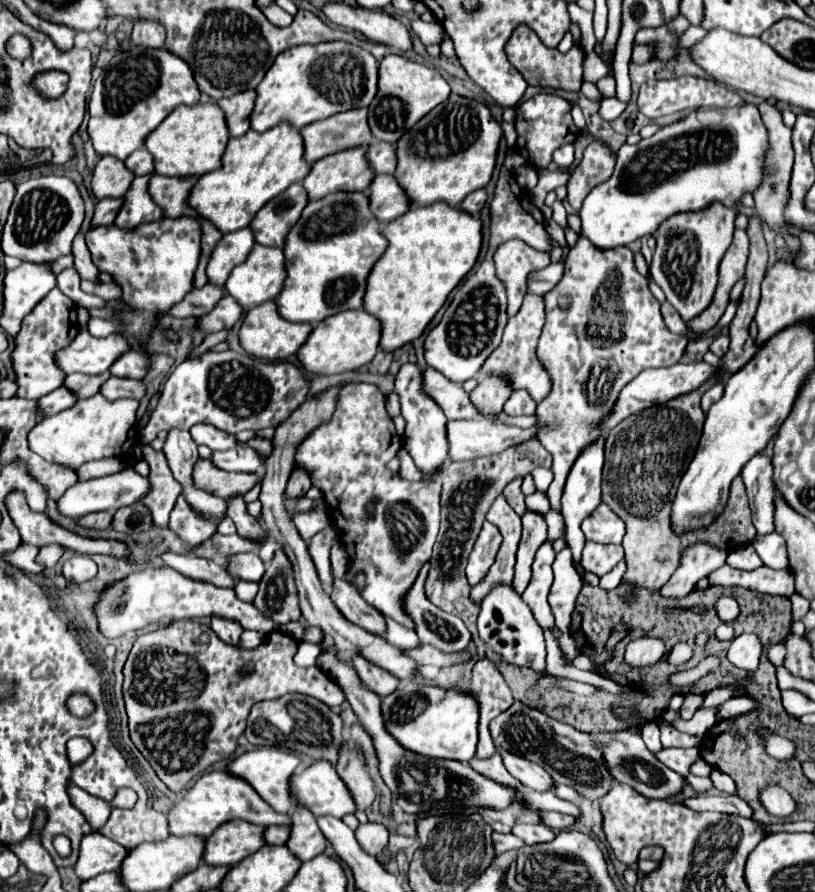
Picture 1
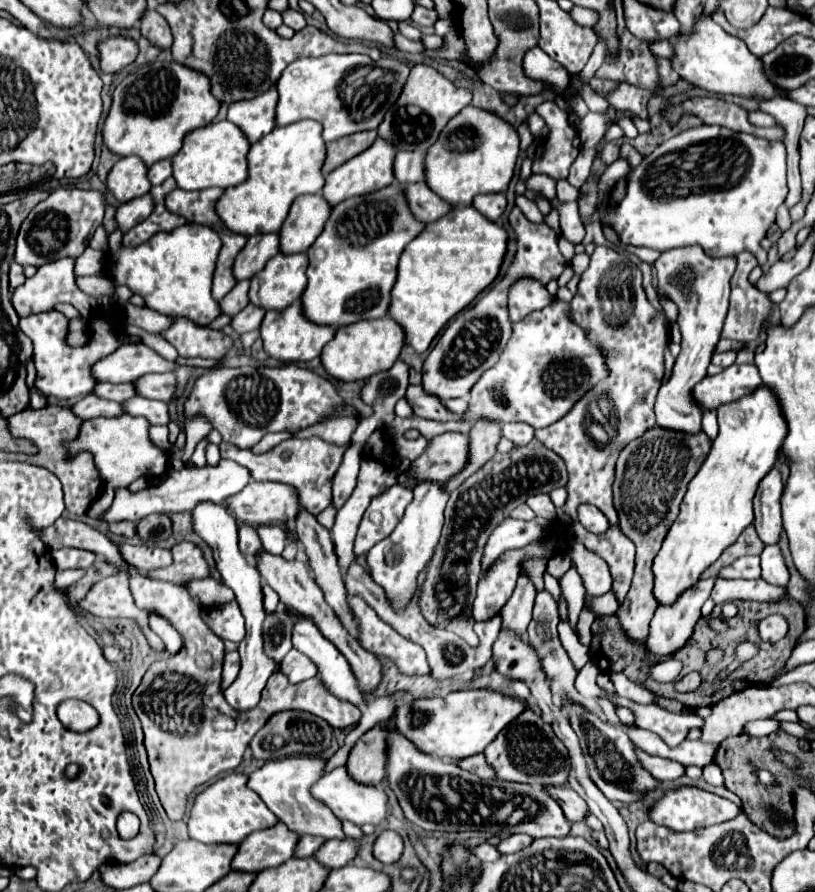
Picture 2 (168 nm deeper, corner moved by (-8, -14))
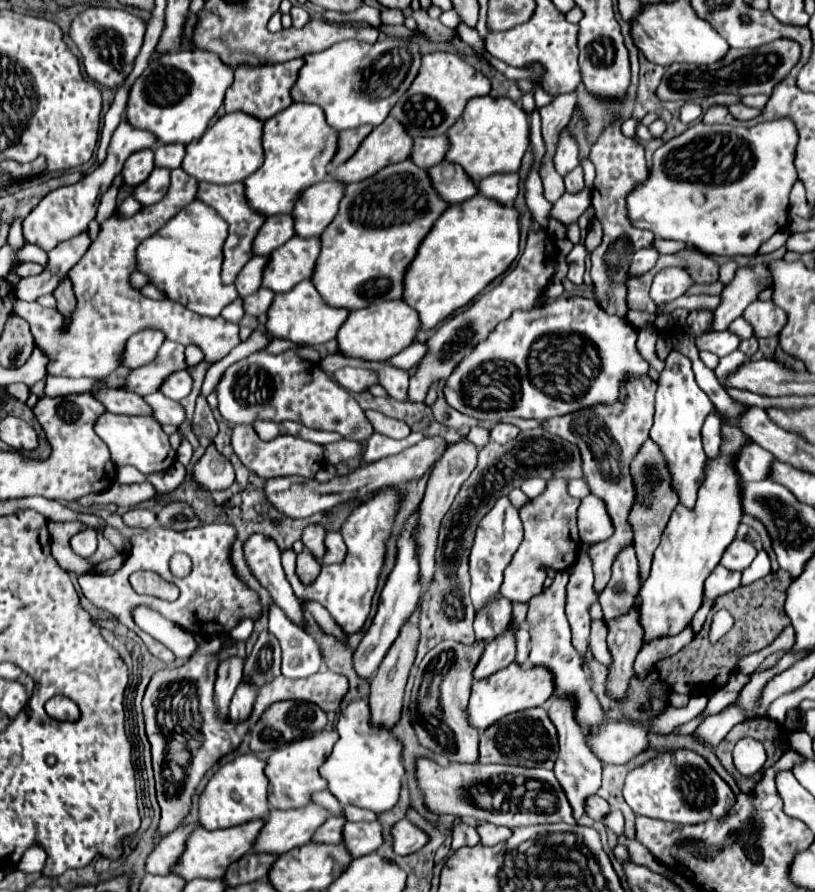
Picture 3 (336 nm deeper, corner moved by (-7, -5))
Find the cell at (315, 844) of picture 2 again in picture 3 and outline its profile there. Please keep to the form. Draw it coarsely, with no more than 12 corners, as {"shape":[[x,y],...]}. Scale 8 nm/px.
{"shape":[[327,817],[311,841],[341,843],[345,819]]}

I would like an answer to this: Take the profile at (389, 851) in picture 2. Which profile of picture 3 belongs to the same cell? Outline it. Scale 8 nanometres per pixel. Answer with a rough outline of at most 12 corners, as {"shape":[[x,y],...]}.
{"shape":[[407,819],[391,827],[393,851],[415,853],[427,835]]}

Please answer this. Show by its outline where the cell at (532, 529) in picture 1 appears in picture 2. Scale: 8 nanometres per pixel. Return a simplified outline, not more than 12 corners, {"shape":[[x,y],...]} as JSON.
{"shape":[[520,578],[500,610],[502,630],[524,634],[532,620],[536,590]]}

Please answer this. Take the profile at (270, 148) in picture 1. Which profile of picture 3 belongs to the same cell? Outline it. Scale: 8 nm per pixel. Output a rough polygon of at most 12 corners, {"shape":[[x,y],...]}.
{"shape":[[291,103],[265,121],[249,207],[291,213],[327,177],[337,131],[323,109]]}

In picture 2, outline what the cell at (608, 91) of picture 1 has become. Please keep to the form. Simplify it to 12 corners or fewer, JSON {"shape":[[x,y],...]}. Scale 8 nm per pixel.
{"shape":[[614,108],[608,114],[588,112],[578,136],[584,148],[596,148],[608,124],[614,122]]}

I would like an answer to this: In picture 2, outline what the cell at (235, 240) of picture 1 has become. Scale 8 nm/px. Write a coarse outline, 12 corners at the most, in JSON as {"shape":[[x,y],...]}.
{"shape":[[276,232],[250,236],[234,262],[236,280],[252,278],[278,252]]}

